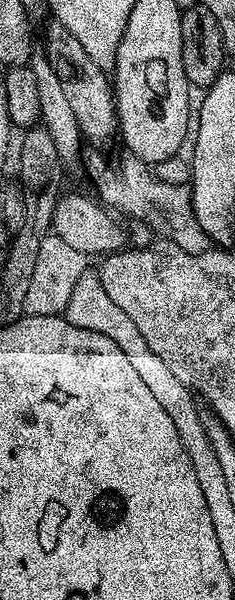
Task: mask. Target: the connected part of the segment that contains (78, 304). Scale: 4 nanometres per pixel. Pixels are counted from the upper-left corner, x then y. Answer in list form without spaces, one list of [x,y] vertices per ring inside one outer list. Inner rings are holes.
[[[85,273],[76,283],[64,316],[73,326],[96,331],[97,334],[106,335],[108,339],[112,339],[128,355],[131,366],[142,373],[142,378],[150,386],[156,386],[156,375],[160,375],[160,383],[164,383],[168,379],[176,379],[176,375],[172,375],[172,371],[168,371],[168,365],[145,342],[144,335],[141,335],[136,328],[136,323],[132,322],[132,319],[120,307],[116,307],[116,303],[108,297],[97,274]]]

